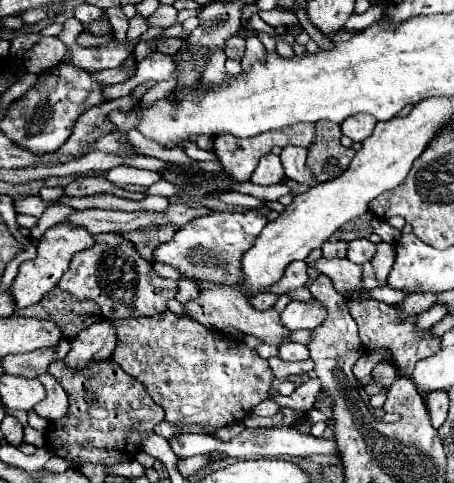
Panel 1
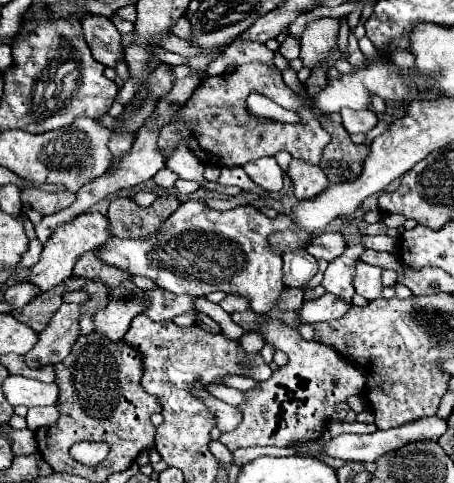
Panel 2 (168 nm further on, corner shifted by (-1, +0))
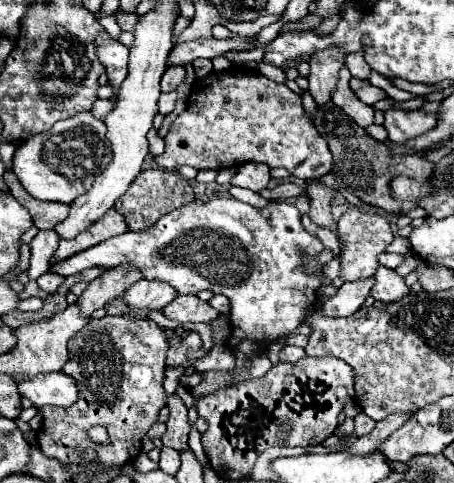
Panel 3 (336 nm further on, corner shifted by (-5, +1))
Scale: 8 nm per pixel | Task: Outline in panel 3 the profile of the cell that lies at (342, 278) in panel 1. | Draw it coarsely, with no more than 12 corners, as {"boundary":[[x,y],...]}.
{"boundary":[[387,267],[375,273],[371,297],[393,303],[411,293],[405,279]]}

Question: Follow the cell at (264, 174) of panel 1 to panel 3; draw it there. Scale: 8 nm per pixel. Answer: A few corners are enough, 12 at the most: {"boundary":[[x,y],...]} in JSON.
{"boundary":[[243,163],[231,185],[261,191],[269,183],[269,167]]}

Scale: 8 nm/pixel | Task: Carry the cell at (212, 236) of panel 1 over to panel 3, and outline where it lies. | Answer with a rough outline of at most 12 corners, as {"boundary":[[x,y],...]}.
{"boundary":[[195,199],[49,271],[123,261],[179,295],[225,295],[233,385],[317,305],[323,249],[271,201]]}

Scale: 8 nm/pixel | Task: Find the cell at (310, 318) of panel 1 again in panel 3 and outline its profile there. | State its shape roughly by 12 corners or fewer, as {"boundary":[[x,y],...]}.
{"boundary":[[375,277],[347,281],[321,305],[325,317],[349,317],[363,305]]}

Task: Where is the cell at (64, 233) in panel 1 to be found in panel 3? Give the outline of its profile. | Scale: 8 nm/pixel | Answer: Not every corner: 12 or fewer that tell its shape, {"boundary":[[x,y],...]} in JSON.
{"boundary":[[109,209],[77,239],[61,241],[51,263],[127,233],[123,215]]}

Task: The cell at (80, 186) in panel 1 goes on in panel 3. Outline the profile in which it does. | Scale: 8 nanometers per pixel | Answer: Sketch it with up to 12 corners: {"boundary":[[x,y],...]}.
{"boundary":[[13,171],[3,175],[11,195],[31,213],[37,229],[53,229],[69,205],[35,201]]}

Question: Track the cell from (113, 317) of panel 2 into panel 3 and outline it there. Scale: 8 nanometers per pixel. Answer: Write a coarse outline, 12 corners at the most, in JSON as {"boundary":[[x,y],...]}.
{"boundary":[[143,279],[127,289],[127,315],[147,317],[177,291],[169,283]]}

